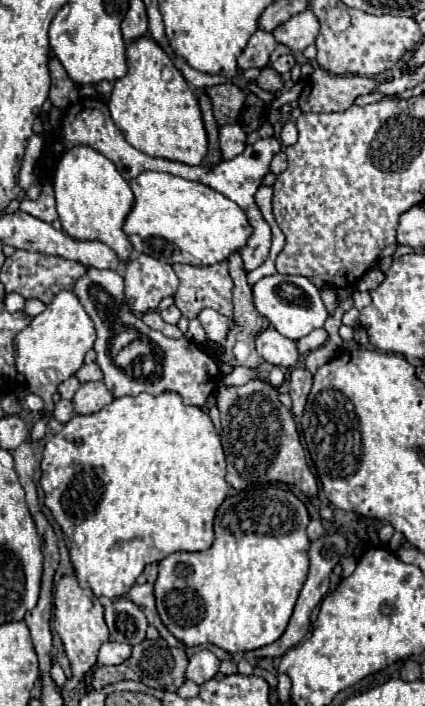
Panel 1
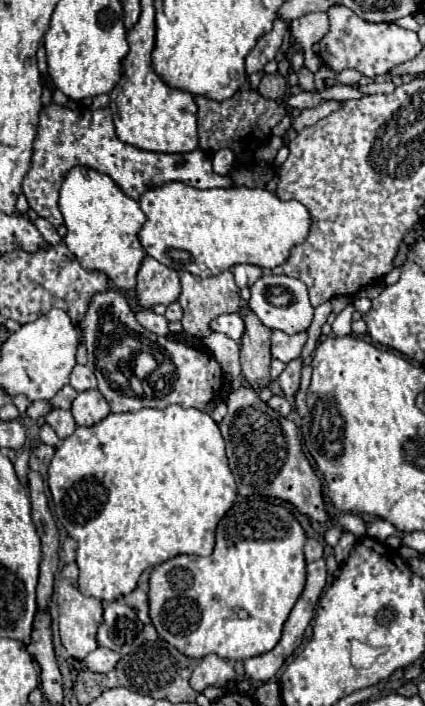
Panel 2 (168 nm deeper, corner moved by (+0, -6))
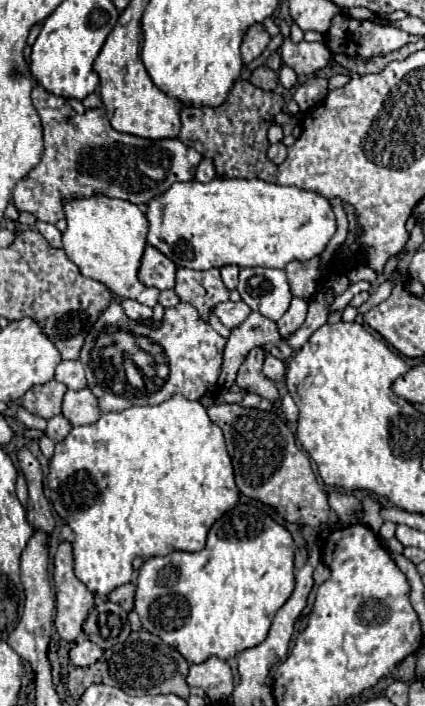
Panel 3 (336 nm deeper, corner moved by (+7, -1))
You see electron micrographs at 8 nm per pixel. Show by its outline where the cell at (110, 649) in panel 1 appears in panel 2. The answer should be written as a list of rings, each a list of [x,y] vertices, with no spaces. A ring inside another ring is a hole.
[[[97,647],[93,653],[85,657],[85,667],[95,673],[107,673],[115,667],[115,663],[121,659],[119,653],[107,649],[107,647]]]

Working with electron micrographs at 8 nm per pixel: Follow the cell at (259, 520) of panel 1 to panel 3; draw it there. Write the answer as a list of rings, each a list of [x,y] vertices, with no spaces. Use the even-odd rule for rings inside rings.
[[[238,502],[208,532],[206,548],[200,552],[170,552],[144,562],[136,582],[136,606],[144,630],[162,638],[168,646],[180,650],[194,664],[210,656],[228,660],[268,636],[274,614],[290,598],[294,590],[294,538],[272,520],[260,506]]]

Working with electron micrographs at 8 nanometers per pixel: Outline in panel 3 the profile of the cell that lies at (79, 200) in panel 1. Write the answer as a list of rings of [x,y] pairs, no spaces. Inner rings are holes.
[[[96,194],[92,198],[72,196],[70,200],[64,200],[64,214],[68,222],[68,228],[62,234],[64,252],[80,268],[80,272],[86,278],[102,282],[120,298],[132,298],[144,306],[154,308],[160,292],[146,288],[138,282],[136,276],[148,232],[148,220],[142,210],[128,200]]]

